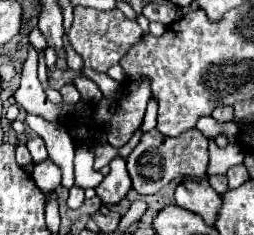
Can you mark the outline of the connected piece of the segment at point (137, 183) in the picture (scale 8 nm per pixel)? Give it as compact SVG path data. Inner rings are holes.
M152 129L150 133L142 135L140 143L128 155L126 165L128 165L130 179L132 179L132 187L140 195L152 195L160 187L164 187L166 183L170 183L174 179L188 177L188 175L194 175L194 177L206 175L206 169L208 169L208 139L198 129L186 131L178 137L162 137L162 133Z

